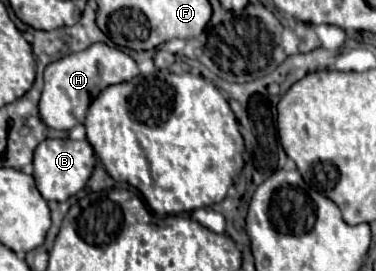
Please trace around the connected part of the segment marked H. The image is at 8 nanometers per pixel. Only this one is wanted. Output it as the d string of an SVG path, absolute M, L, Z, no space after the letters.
M102 42L90 44L86 50L68 54L44 68L44 88L38 100L38 114L42 116L46 126L56 130L70 130L78 124L84 124L88 102L96 98L100 90L110 84L132 80L138 74L138 64L126 52Z

